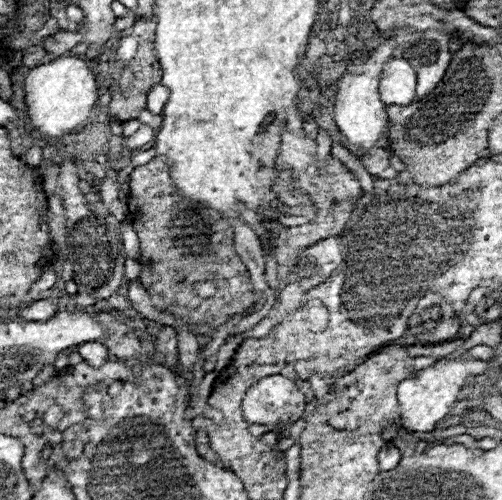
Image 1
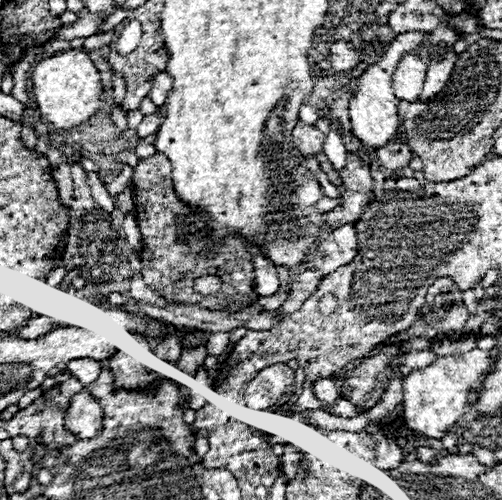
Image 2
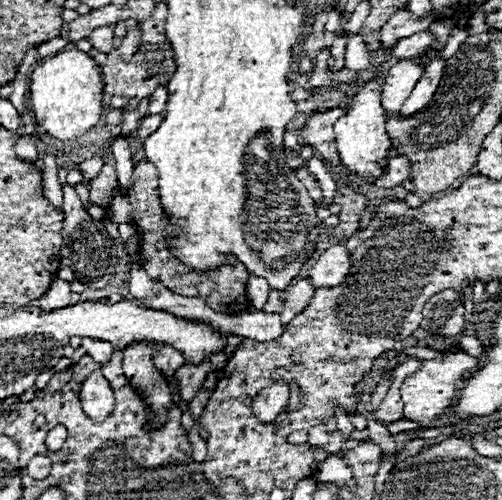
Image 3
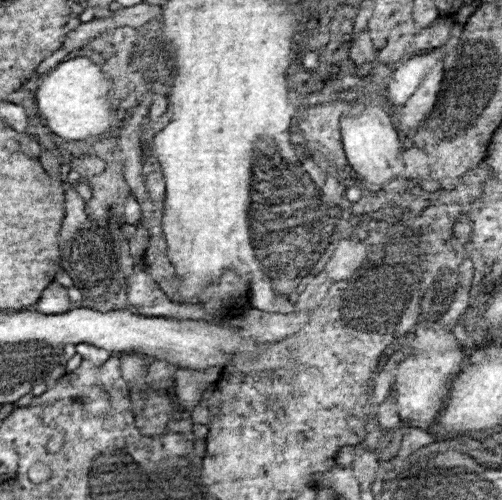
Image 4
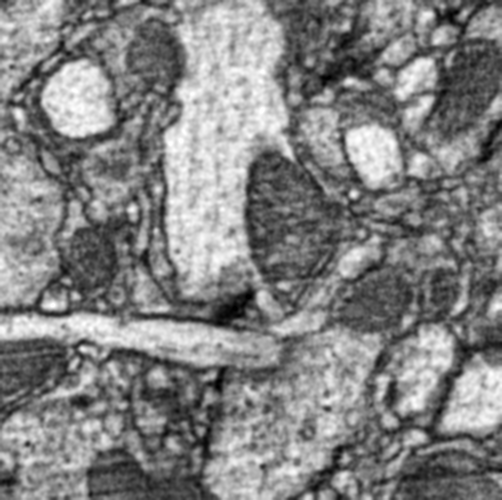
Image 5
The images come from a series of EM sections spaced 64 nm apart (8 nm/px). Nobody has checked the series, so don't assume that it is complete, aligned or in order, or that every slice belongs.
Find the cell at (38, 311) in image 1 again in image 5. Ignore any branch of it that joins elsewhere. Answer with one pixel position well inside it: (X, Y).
(56, 300)

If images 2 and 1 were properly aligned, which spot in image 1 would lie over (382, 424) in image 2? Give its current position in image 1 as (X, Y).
(381, 429)

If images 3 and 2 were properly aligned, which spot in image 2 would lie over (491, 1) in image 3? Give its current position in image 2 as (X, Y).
(497, 0)

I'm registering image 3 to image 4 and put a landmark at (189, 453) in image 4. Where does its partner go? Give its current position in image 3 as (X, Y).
(188, 457)

